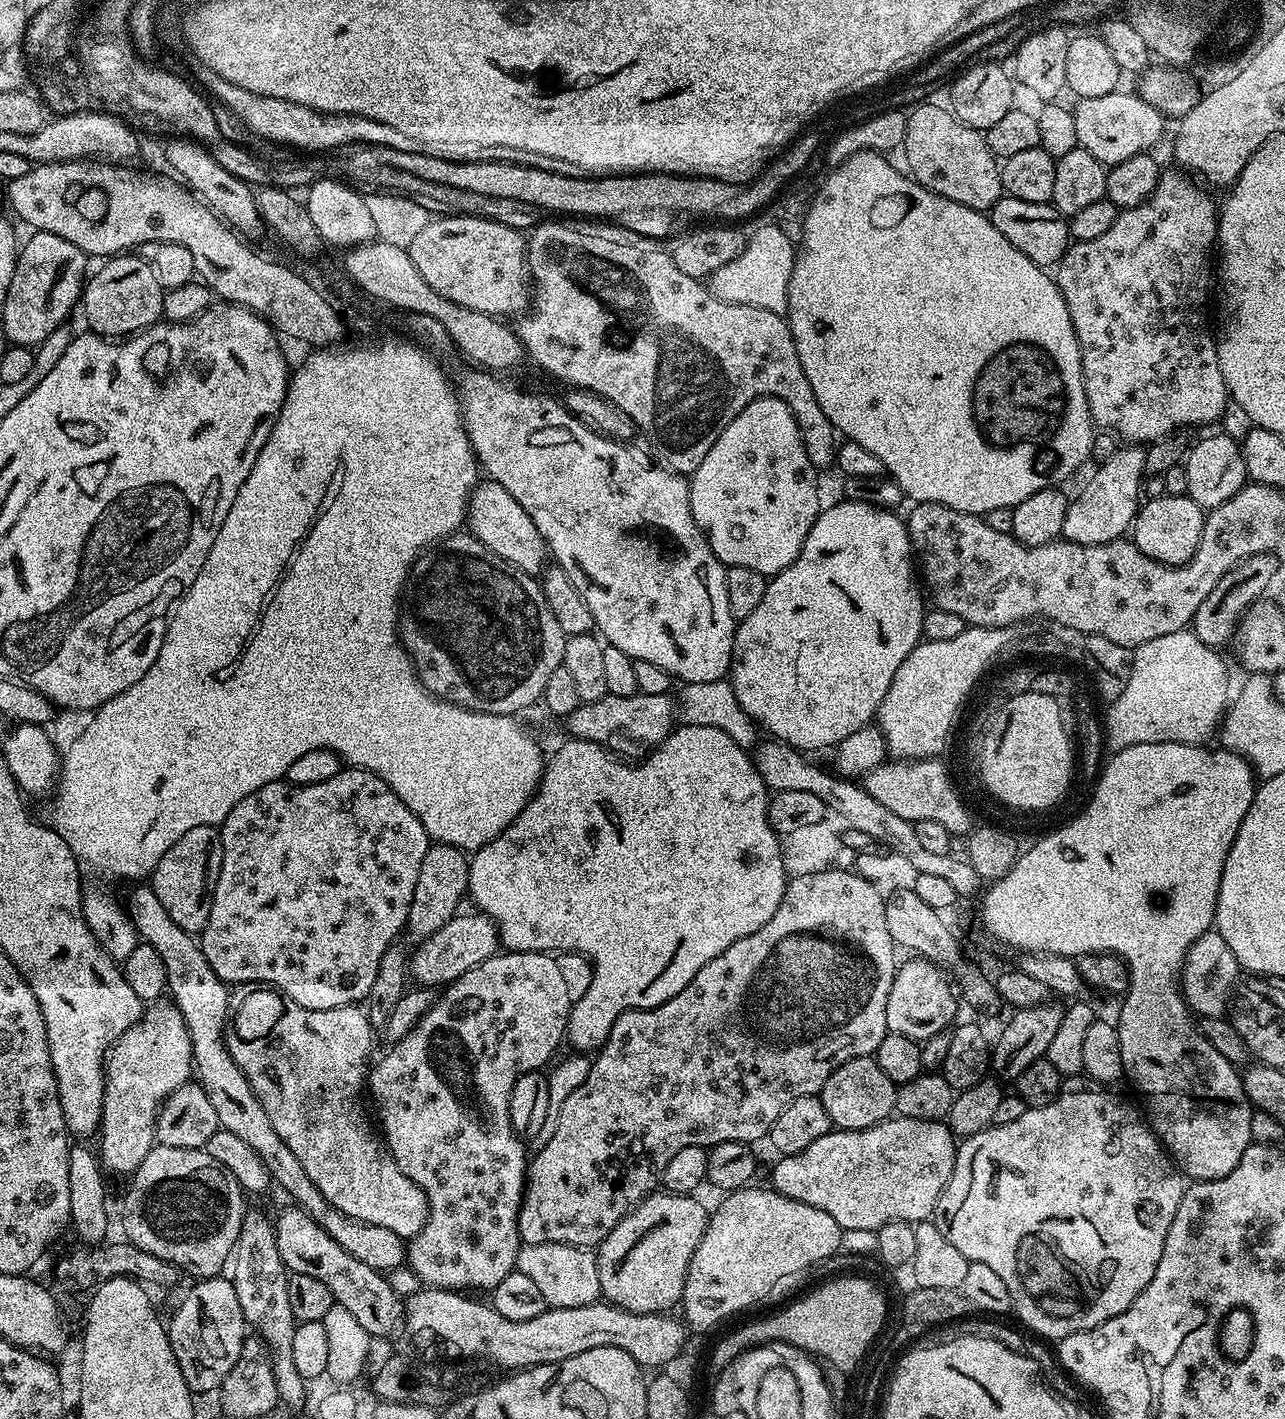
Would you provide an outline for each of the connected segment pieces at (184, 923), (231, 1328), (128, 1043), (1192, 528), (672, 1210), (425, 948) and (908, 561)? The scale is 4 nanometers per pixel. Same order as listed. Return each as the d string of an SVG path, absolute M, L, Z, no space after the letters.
M194 826L194 830L186 830L166 854L158 862L158 866L152 872L150 877L150 887L154 894L158 894L158 902L162 902L166 914L182 926L182 930L193 934L199 934L204 931L210 918L210 906L214 902L214 890L218 886L218 874L222 870L222 842L220 841L219 831L213 826Z
M200 1278L193 1284L196 1285L185 1294L172 1321L167 1321L168 1341L182 1370L182 1378L186 1378L193 1393L215 1393L242 1354L246 1339L244 1315L231 1279Z
M161 998L149 1003L137 1024L117 1038L106 1056L104 1113L98 1129L98 1159L109 1173L127 1177L140 1167L157 1143L156 1115L164 1099L194 1076L192 1043L186 1022L175 1004Z
M1165 495L1153 500L1145 499L1130 529L1130 539L1138 550L1142 550L1142 554L1154 558L1160 564L1169 566L1185 564L1194 554L1194 550L1198 550L1205 515L1205 509L1189 495Z
M653 1191L634 1205L620 1219L618 1226L610 1230L610 1234L606 1234L606 1238L595 1249L594 1255L598 1266L600 1295L607 1303L617 1304L622 1310L630 1310L634 1314L664 1314L680 1304L690 1258L702 1242L702 1234L706 1230L710 1215L709 1209L704 1209L696 1198L692 1194L673 1196L671 1192Z
M472 910L469 916L464 915L456 915L442 926L442 930L436 930L430 938L415 945L416 953L412 952L410 956L410 976L412 980L416 979L417 985L433 990L447 986L466 974L466 970L474 970L474 966L497 955L501 943L496 923L479 910Z
M844 498L841 501L841 504L832 504L829 508L827 505L817 516L810 534L806 534L806 542L796 561L769 579L762 602L752 611L750 618L737 623L736 637L732 643L730 683L742 710L746 710L749 718L763 731L765 728L769 737L779 740L782 744L788 744L804 754L813 754L812 752L818 751L819 748L835 749L856 730L871 725L876 719L876 712L882 706L882 698L886 698L886 690L890 690L890 682L894 682L894 674L898 674L898 666L906 662L906 658L917 644L921 643L924 634L926 600L924 596L920 597L922 588L918 583L917 569L914 567L914 553L911 538L908 537L907 523L901 517L899 520L895 516L897 513L887 508L865 504L863 500Z

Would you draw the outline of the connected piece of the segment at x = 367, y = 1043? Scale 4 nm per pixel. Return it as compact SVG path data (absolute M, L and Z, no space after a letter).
M241 984L230 996L230 1024L244 1024L244 1016L268 1016L268 1024L284 1024L284 1028L280 1028L280 1032L284 1032L284 1036L280 1036L280 1040L272 1040L272 1044L276 1044L276 1048L272 1048L272 1052L276 1052L276 1060L272 1060L272 1056L268 1056L268 1064L276 1064L276 1072L252 1072L252 1076L276 1076L276 1080L256 1080L252 1089L262 1102L274 1130L278 1130L278 1138L282 1138L286 1142L286 1146L290 1146L290 1154L294 1154L294 1158L298 1158L298 1162L302 1162L302 1170L306 1170L306 1174L310 1174L310 1182L314 1182L314 1186L318 1186L322 1198L326 1198L326 1202L330 1202L330 1206L334 1206L342 1214L354 1220L362 1221L363 1224L386 1226L386 1230L394 1230L394 1234L398 1234L402 1238L417 1236L428 1217L426 1194L414 1182L410 1182L410 1178L406 1174L402 1174L402 1170L398 1170L387 1143L382 1142L373 1121L372 1124L368 1121L368 1116L364 1113L363 1106L360 1105L360 1095L365 1095L366 1092L366 1081L370 1071L370 1060L367 1060L367 1056L372 1052L372 1037L374 1037L374 1031L368 1021L368 1013L363 1007L356 1004L338 1006L330 1010L310 1010L306 1006L300 1006L300 1020L292 1020L292 1012L296 1012L294 998L290 998L284 992L279 992L271 984Z

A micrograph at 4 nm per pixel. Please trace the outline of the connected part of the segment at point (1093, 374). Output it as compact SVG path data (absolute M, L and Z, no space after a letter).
M1161 171L1158 186L1154 194L1146 198L1146 202L1142 202L1137 208L1123 209L1114 218L1114 226L1110 226L1110 230L1106 230L1106 234L1101 234L1099 238L1075 241L1054 268L1054 279L1066 302L1066 310L1070 310L1070 322L1074 322L1074 334L1078 338L1082 354L1086 402L1092 415L1093 425L1115 432L1121 441L1132 446L1150 445L1163 436L1171 436L1177 430L1184 430L1180 428L1186 427L1187 424L1215 425L1230 399L1228 387L1222 378L1222 370L1218 366L1217 337L1214 335L1213 325L1212 328L1208 325L1208 291L1211 288L1213 291L1214 288L1213 256L1218 244L1218 204L1217 201L1216 204L1212 201L1213 193L1207 187L1201 186L1183 171L1175 171Z

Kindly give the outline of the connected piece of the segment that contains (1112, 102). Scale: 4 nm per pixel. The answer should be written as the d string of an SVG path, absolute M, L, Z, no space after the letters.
M1125 90L1102 94L1102 98L1077 99L1072 108L1074 127L1078 130L1078 145L1085 148L1105 166L1121 164L1126 158L1152 150L1164 132L1166 117L1159 108L1148 104L1139 94Z

